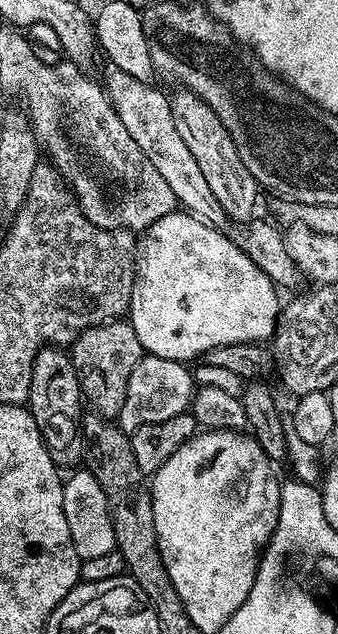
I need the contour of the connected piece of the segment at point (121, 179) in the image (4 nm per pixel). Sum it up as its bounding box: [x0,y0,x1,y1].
[17,58,178,233]

